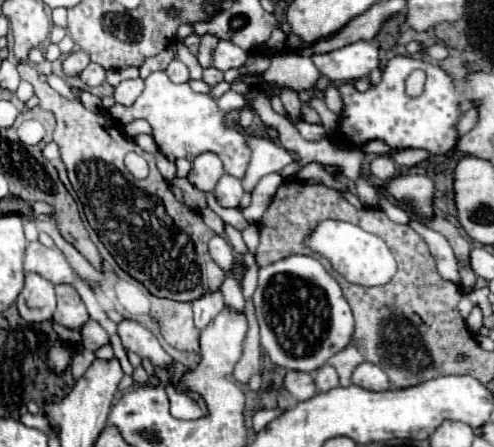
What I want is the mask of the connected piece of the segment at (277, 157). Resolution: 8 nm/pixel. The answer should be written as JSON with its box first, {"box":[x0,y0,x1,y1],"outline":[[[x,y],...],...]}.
{"box":[242,129,294,193],"outline":[[[242,129],[242,133],[248,137],[248,145],[252,149],[252,161],[248,165],[246,175],[242,177],[242,187],[244,191],[252,193],[254,185],[258,185],[258,181],[268,175],[268,173],[276,173],[282,171],[286,165],[290,165],[294,159],[290,155],[290,151],[286,151],[282,145],[276,145],[270,139],[262,139],[262,137],[254,137],[250,133],[246,133]]]}

